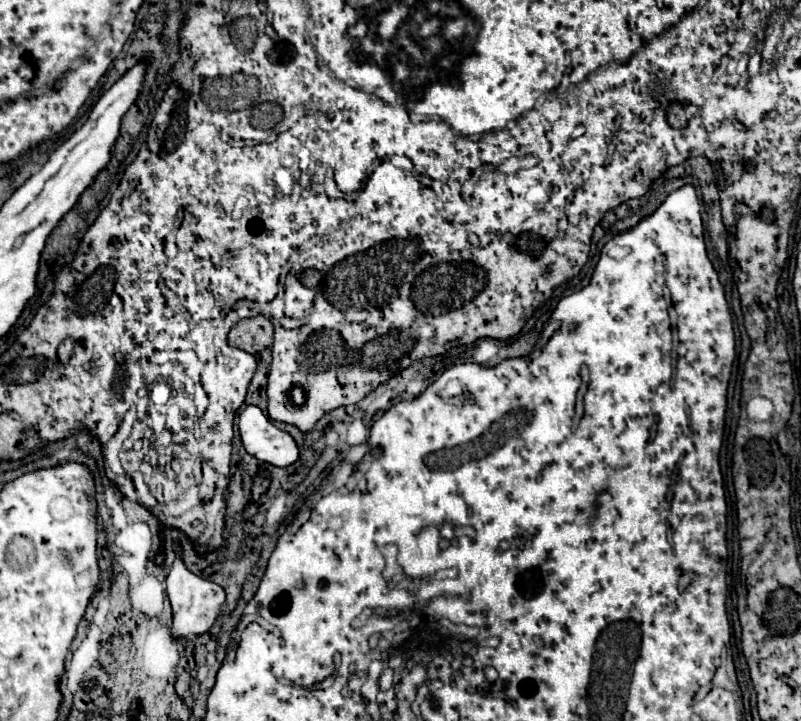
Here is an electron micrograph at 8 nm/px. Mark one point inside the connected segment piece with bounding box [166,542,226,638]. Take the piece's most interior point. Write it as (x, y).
(196, 602)

